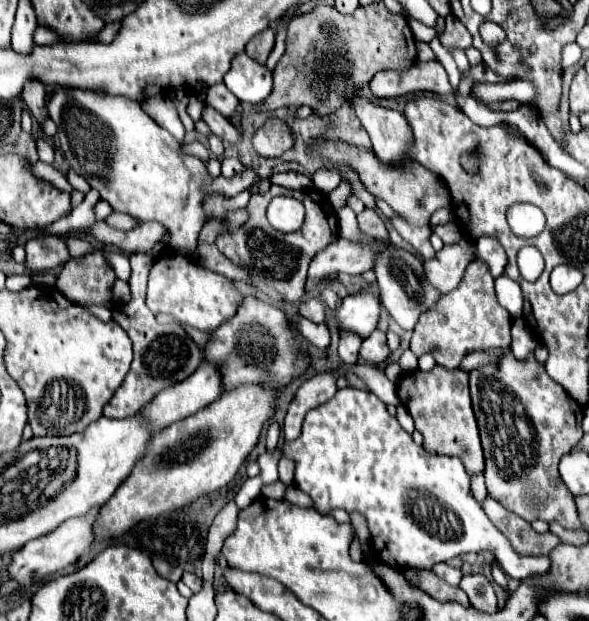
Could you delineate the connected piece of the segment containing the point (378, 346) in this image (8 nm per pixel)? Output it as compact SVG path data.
M374 329L374 333L362 341L360 357L370 365L378 365L378 363L386 361L388 355L390 355L390 351L386 345L386 333L380 329Z

